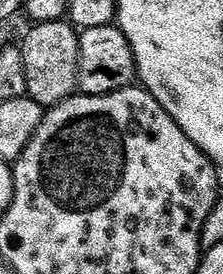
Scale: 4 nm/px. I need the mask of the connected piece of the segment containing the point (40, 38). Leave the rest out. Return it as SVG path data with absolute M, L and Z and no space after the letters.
M67 21L39 22L20 42L22 70L25 74L25 95L39 106L49 108L73 95L77 85L78 37Z

